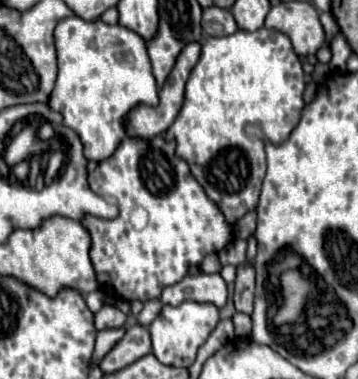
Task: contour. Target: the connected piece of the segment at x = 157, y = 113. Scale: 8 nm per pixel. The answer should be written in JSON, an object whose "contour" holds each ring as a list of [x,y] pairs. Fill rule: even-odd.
{"contour":[[[190,43],[190,45],[186,45],[186,47],[182,49],[182,53],[180,53],[180,57],[178,57],[178,61],[176,61],[176,65],[174,65],[174,69],[170,71],[170,75],[168,75],[164,87],[160,89],[160,103],[158,103],[156,109],[150,107],[150,105],[136,105],[134,109],[128,111],[128,115],[126,115],[126,119],[124,119],[124,129],[126,129],[126,135],[128,135],[128,137],[134,135],[134,137],[138,137],[138,139],[154,139],[156,135],[164,133],[166,127],[170,127],[170,123],[174,123],[174,119],[176,119],[176,115],[178,115],[178,111],[180,111],[180,107],[182,107],[186,79],[188,79],[188,75],[190,75],[190,71],[192,71],[194,63],[198,61],[198,55],[200,55],[200,45],[198,45],[198,43]]]}

